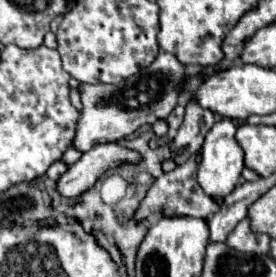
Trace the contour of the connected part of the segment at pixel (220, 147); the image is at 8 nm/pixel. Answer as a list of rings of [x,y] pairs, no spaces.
[[[220,120],[206,134],[204,146],[200,150],[200,166],[198,166],[198,184],[212,198],[226,198],[238,184],[240,174],[244,170],[244,152],[236,144],[236,124],[232,120]]]

